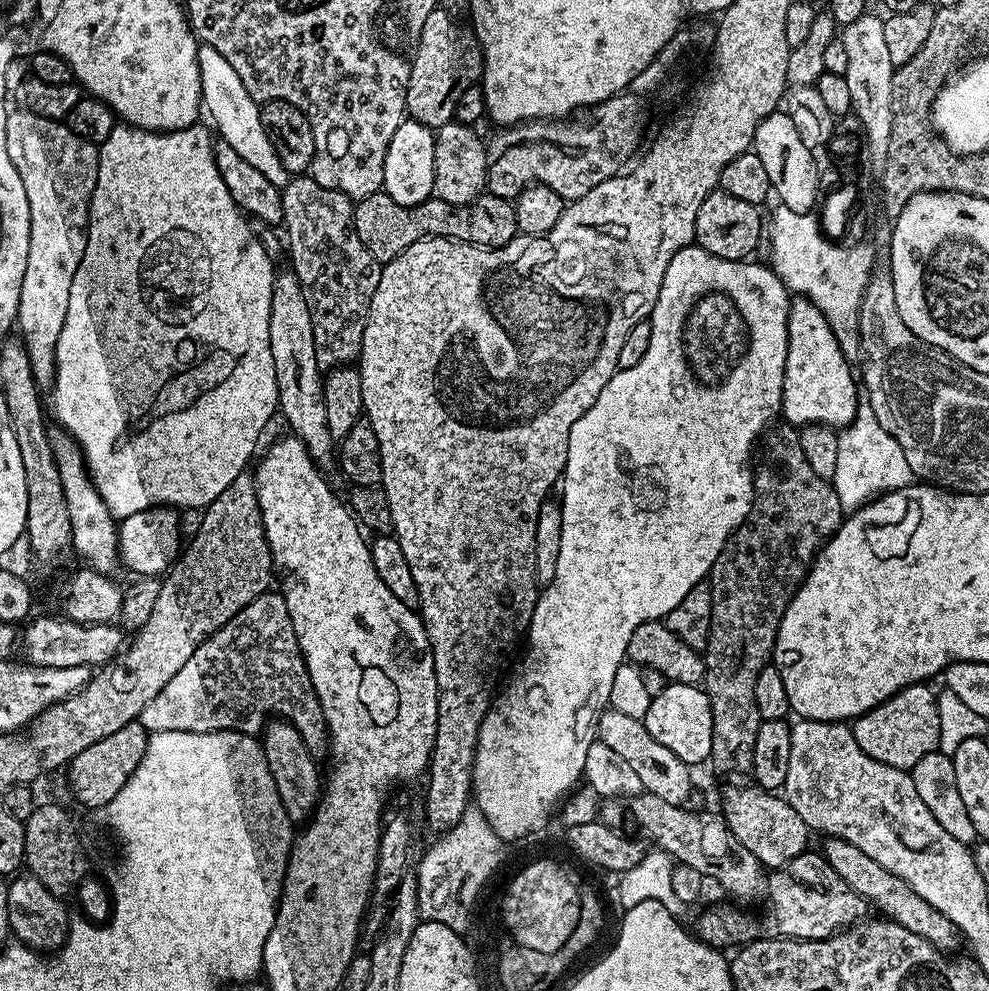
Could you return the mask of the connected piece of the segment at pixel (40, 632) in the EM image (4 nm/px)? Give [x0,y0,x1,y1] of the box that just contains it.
[22,615,125,670]

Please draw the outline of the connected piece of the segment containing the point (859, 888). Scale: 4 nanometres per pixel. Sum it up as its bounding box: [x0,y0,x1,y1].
[822,838,962,953]

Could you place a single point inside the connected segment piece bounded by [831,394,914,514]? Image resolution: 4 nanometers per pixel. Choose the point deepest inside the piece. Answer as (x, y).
(870, 462)

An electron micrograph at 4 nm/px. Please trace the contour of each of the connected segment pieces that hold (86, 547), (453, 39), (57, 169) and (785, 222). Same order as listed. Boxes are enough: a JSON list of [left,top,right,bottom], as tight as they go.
[[50,430,120,574],[405,8,484,130],[5,110,100,386],[770,206,877,360]]

